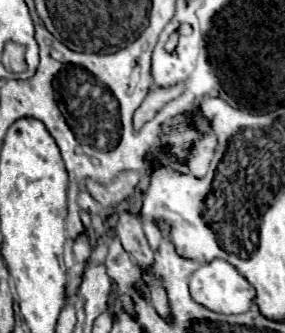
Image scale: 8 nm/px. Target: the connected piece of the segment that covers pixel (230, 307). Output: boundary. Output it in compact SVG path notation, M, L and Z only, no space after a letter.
M214 259L192 273L190 295L216 313L246 313L256 299L254 287L224 259Z

